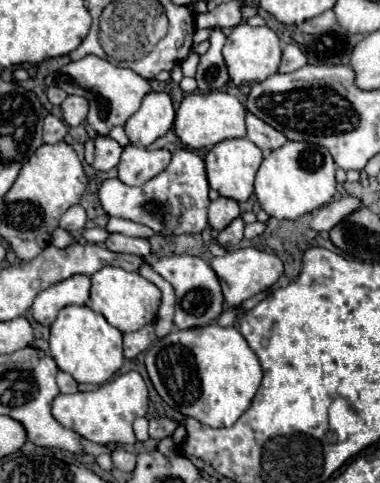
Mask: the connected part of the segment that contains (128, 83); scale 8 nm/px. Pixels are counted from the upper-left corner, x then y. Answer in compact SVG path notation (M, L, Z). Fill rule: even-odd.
M86 55L84 59L72 61L58 69L56 73L50 73L46 77L46 85L58 85L66 93L82 95L90 103L88 111L88 125L98 133L98 135L108 135L108 131L116 125L124 125L126 119L138 111L144 95L152 91L150 81L134 73L132 69L126 67L116 67L108 63L106 59L100 59L96 55Z

